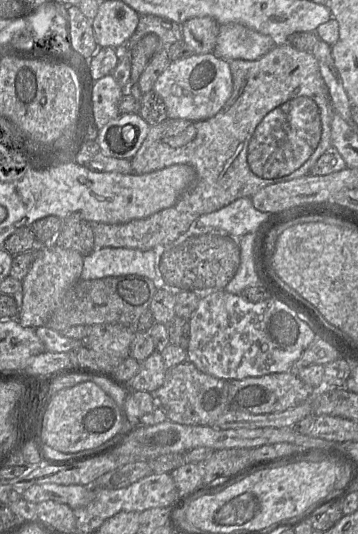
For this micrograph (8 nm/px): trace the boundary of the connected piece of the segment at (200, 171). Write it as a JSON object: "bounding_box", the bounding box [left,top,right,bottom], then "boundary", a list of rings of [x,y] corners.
{"bounding_box":[92,43,332,250],"boundary":[[[276,43],[256,60],[229,61],[233,89],[223,108],[213,117],[191,121],[169,119],[150,125],[149,132],[136,155],[130,160],[131,171],[146,174],[175,164],[194,168],[196,179],[174,205],[146,218],[122,224],[92,224],[95,249],[104,247],[151,250],[169,244],[185,233],[202,215],[217,211],[231,202],[253,196],[259,189],[289,181],[309,173],[315,161],[331,146],[332,104],[321,76],[318,61],[311,52],[300,51],[289,43]]]}

